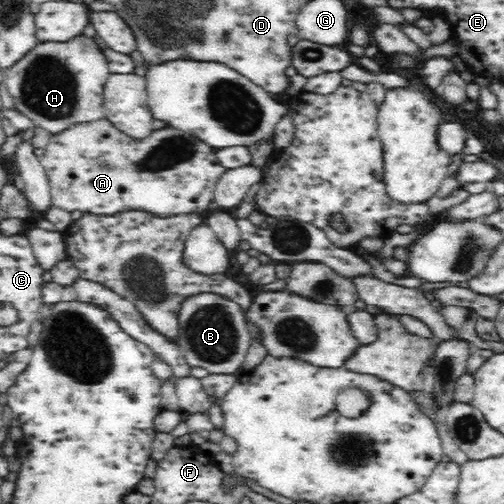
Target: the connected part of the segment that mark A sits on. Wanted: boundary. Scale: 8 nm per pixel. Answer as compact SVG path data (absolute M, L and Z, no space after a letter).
M107 119L72 126L51 135L45 152L39 156L49 181L49 194L54 207L68 213L82 212L96 216L114 216L129 210L141 210L158 215L201 213L213 201L220 178L227 173L217 158L216 150L185 132L165 127L142 140L130 138Z

